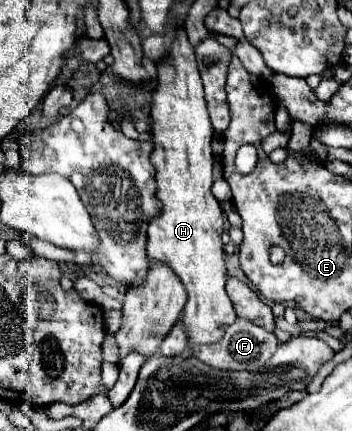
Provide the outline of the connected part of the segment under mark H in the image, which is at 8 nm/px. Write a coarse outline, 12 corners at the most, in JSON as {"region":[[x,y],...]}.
{"region":[[184,30],[158,62],[148,258],[188,292],[192,344],[222,338],[214,128]]}

